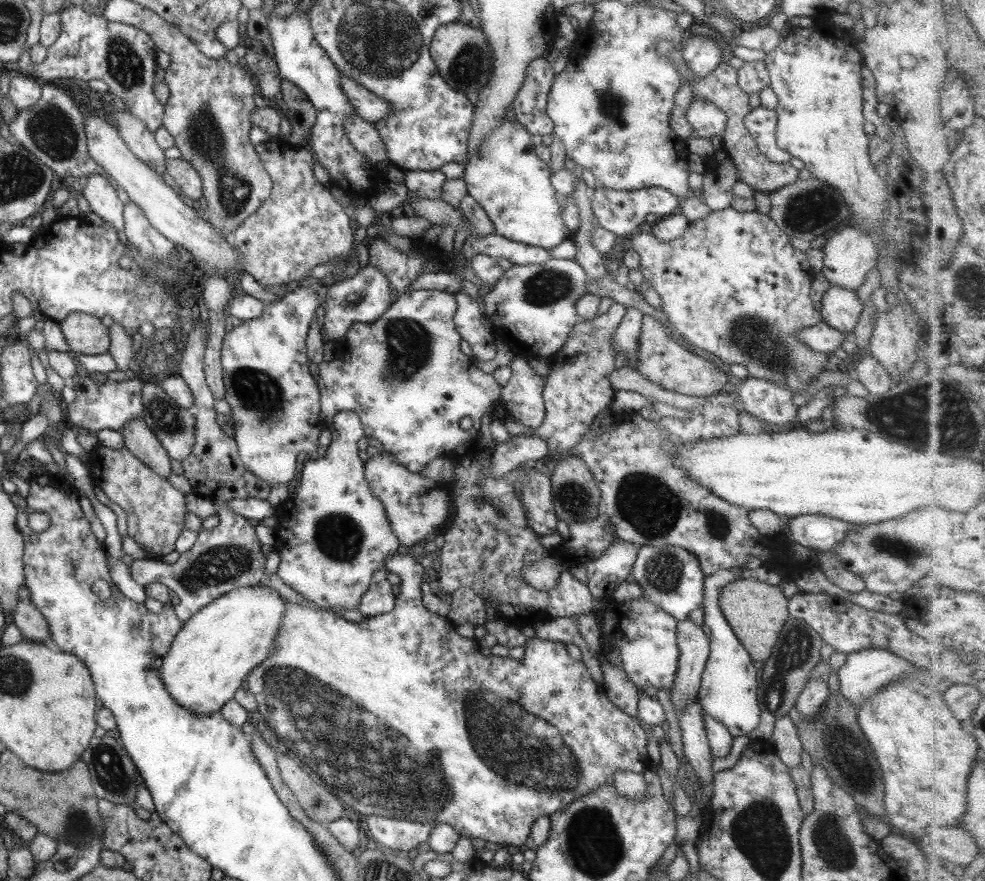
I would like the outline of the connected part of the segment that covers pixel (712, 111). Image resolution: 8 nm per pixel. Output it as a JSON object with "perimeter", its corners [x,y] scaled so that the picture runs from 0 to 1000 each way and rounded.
{"perimeter":[[[709,111],[698,121],[696,135],[708,157],[723,158],[733,153],[738,142],[737,129],[731,123]]]}

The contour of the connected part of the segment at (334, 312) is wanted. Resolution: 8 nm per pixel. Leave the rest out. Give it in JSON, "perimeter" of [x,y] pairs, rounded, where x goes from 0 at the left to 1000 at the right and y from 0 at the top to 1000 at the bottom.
{"perimeter":[[[375,299],[358,314],[350,314],[348,318],[337,317],[337,323],[331,333],[330,360],[327,367],[335,387],[340,389],[348,385],[357,368],[382,365],[382,361],[386,361],[386,356],[390,356],[390,352],[394,352],[394,347],[398,345],[397,329],[394,316]]]}

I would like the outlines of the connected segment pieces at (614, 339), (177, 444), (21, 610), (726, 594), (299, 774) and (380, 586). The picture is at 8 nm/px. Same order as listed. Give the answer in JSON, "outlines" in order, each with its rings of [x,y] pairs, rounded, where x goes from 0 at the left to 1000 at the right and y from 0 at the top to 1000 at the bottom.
{"outlines":[[[[637,350],[629,369],[619,383],[623,404],[634,402],[634,406],[638,411],[636,415],[642,419],[646,418],[647,389],[652,365],[653,356],[648,350]]],[[[147,430],[144,443],[144,456],[146,459],[146,470],[144,477],[150,486],[160,496],[164,506],[177,522],[187,523],[195,513],[195,507],[199,503],[199,477],[196,467],[185,463],[179,459],[173,449],[162,439],[160,431]]],[[[30,681],[17,684],[13,694],[13,708],[21,716],[24,726],[51,731],[49,706]]],[[[762,655],[741,661],[731,675],[730,688],[739,709],[755,737],[760,740],[763,750],[769,754],[782,747],[788,725],[801,701],[801,680],[796,677],[793,669],[790,664],[783,665]]],[[[281,854],[280,865],[286,885],[298,900],[309,922],[319,933],[336,934],[349,927],[350,911],[339,899],[335,900],[326,889],[319,886],[301,863]]],[[[388,646],[378,653],[375,670],[368,677],[362,691],[371,701],[393,697],[402,687],[403,678],[400,677],[398,663],[393,657],[394,650],[393,646]]]]}

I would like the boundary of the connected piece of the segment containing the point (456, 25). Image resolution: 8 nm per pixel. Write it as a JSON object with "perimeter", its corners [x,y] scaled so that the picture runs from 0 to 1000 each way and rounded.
{"perimeter":[[[467,24],[447,28],[440,41],[436,58],[445,82],[459,102],[480,110],[487,100],[495,95],[495,89],[499,84],[502,60],[489,34],[477,31],[474,26],[467,26]]]}

